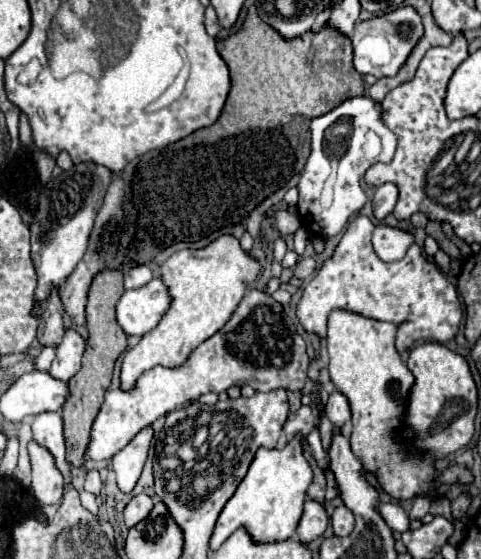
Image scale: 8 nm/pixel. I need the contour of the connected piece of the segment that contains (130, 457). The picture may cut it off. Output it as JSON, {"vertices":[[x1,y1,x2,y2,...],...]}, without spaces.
{"vertices":[[143,428,121,452,117,452,111,460,111,466,115,470,117,476,117,486,121,492,131,492,141,476,143,464,147,460,147,452,149,452,149,444,153,438,153,430,151,428]]}

